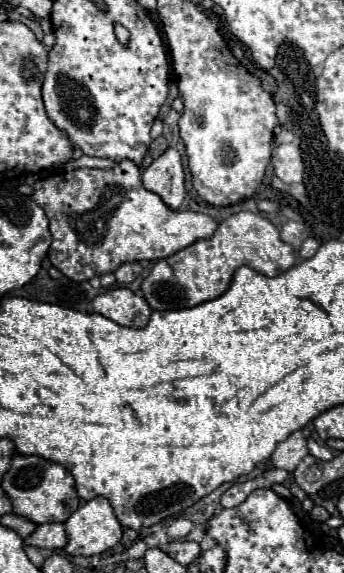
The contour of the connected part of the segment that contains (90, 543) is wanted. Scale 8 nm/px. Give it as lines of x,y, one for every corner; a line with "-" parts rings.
96,497
82,503
64,525
68,533
68,543
64,549
68,555
88,557
104,553
124,535
124,527
106,497

